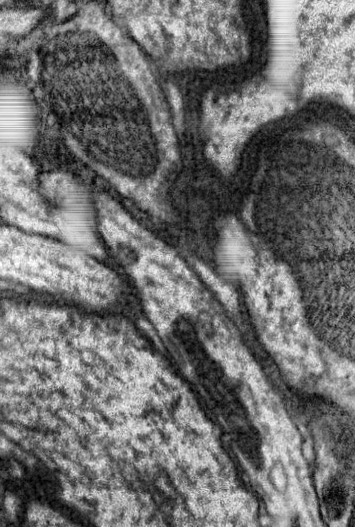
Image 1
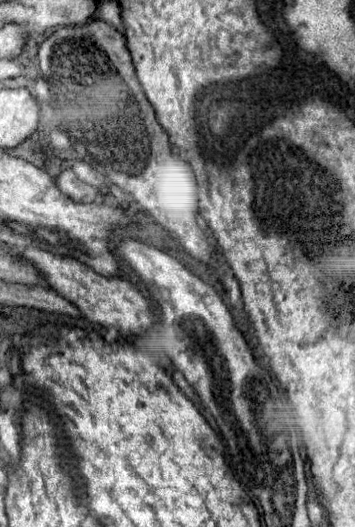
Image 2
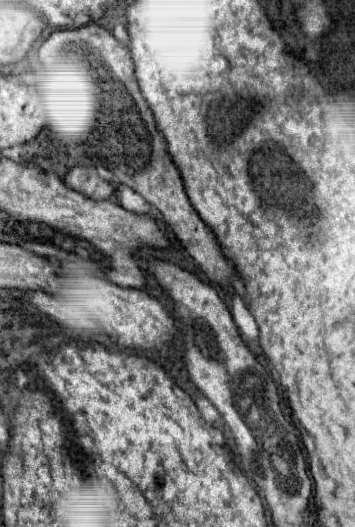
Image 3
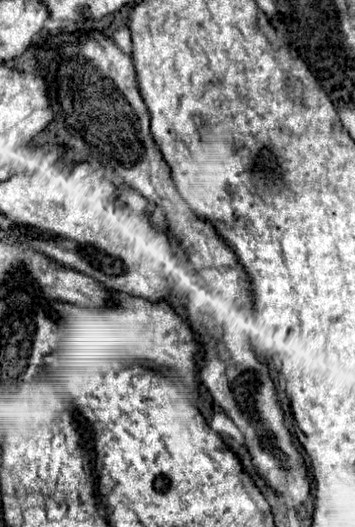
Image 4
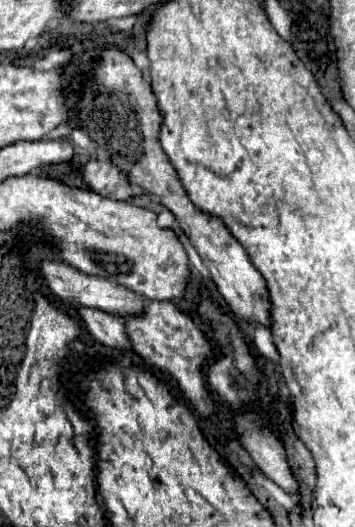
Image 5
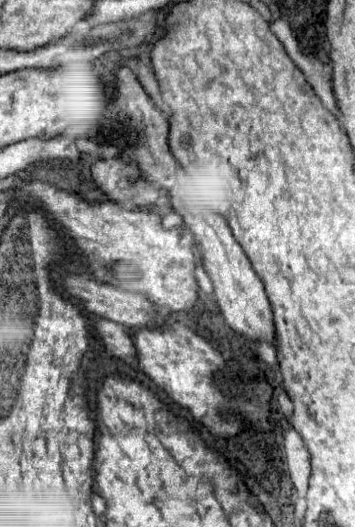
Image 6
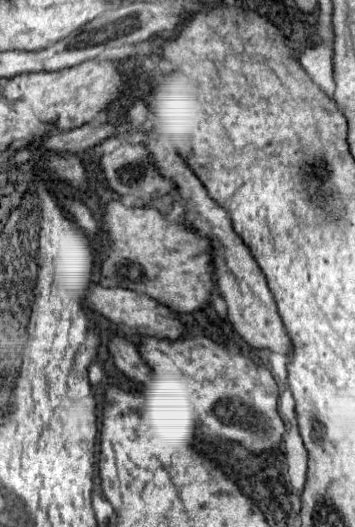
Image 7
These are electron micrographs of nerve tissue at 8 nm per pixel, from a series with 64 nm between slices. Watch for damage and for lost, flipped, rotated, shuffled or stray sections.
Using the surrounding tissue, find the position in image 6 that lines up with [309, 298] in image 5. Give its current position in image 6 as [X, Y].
[300, 298]

